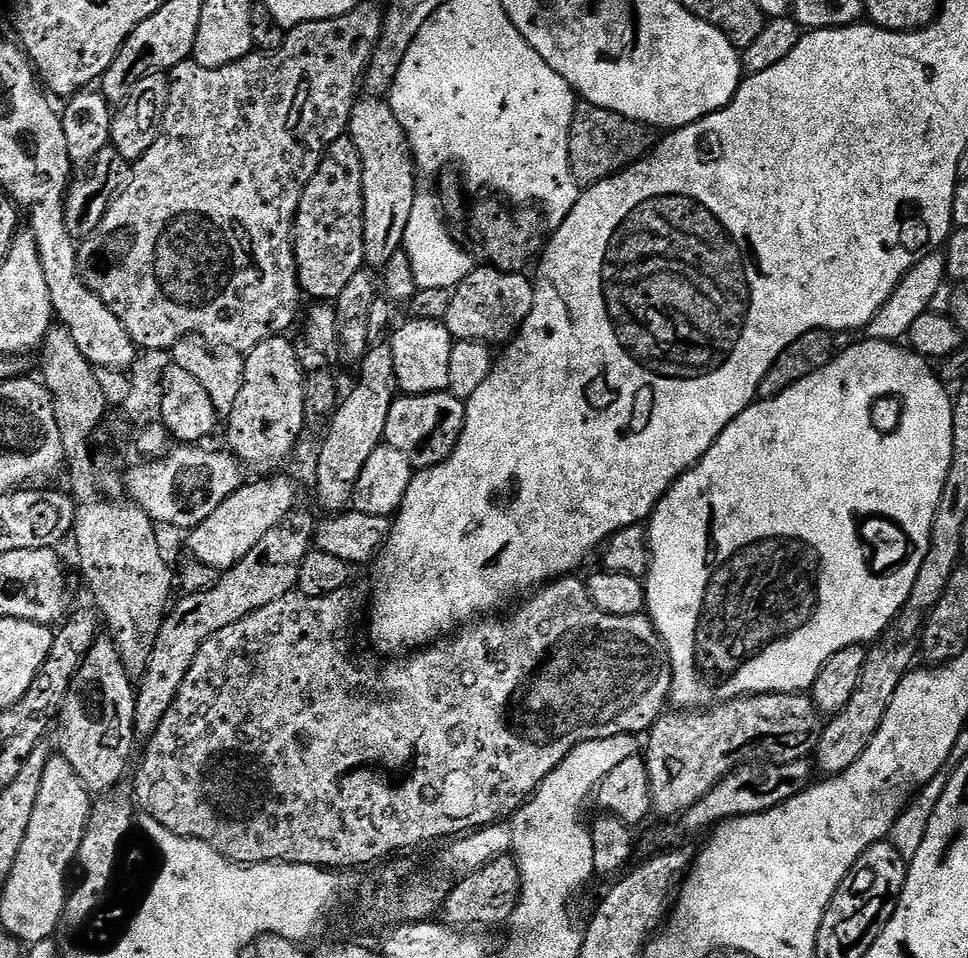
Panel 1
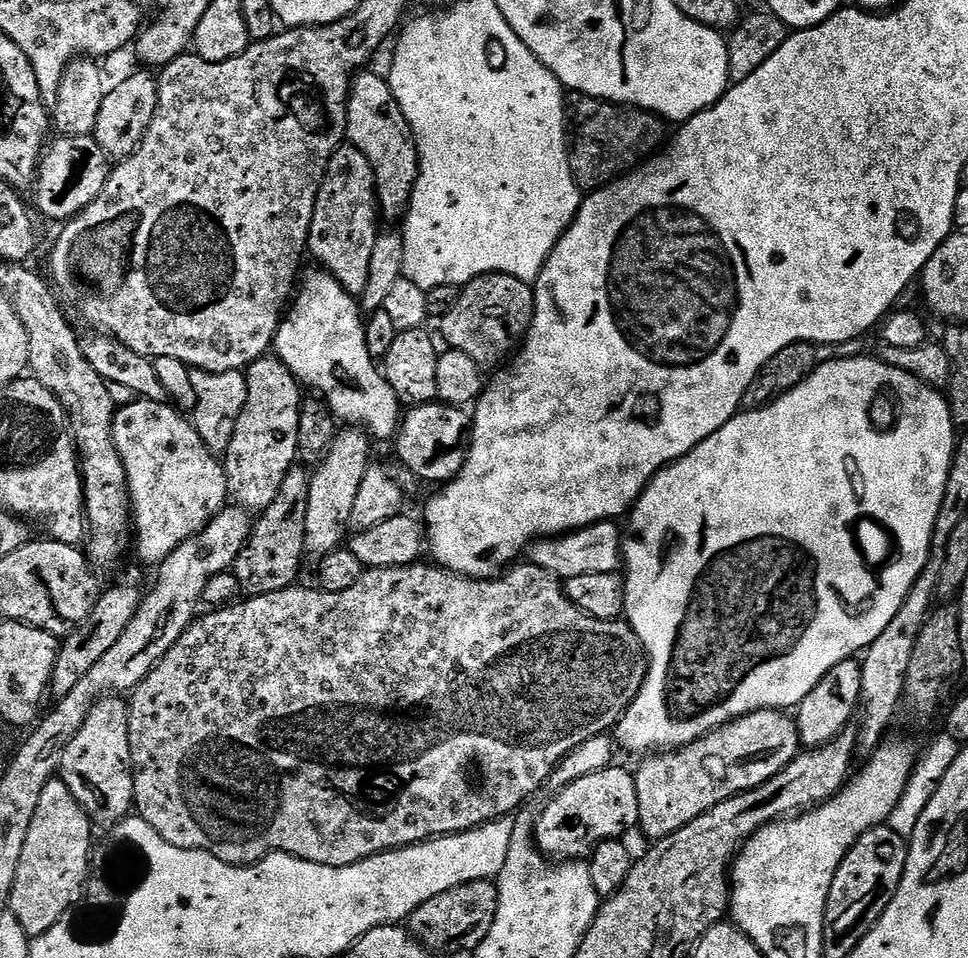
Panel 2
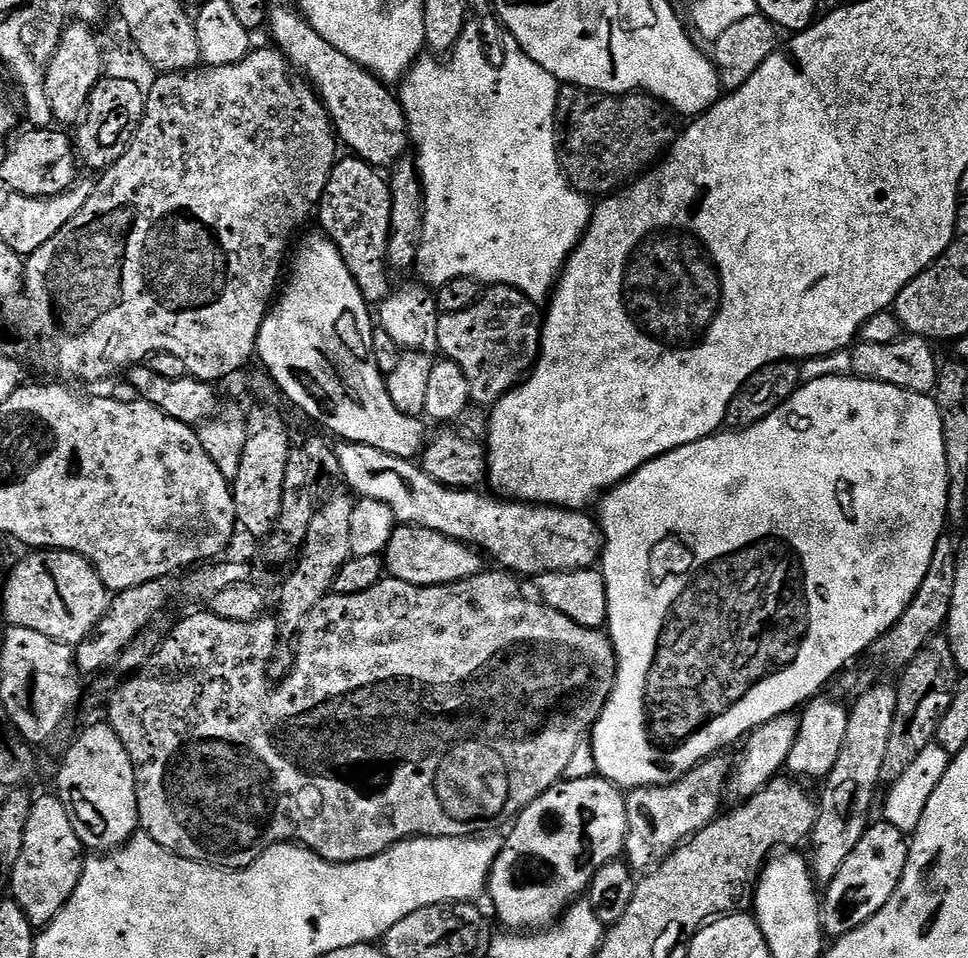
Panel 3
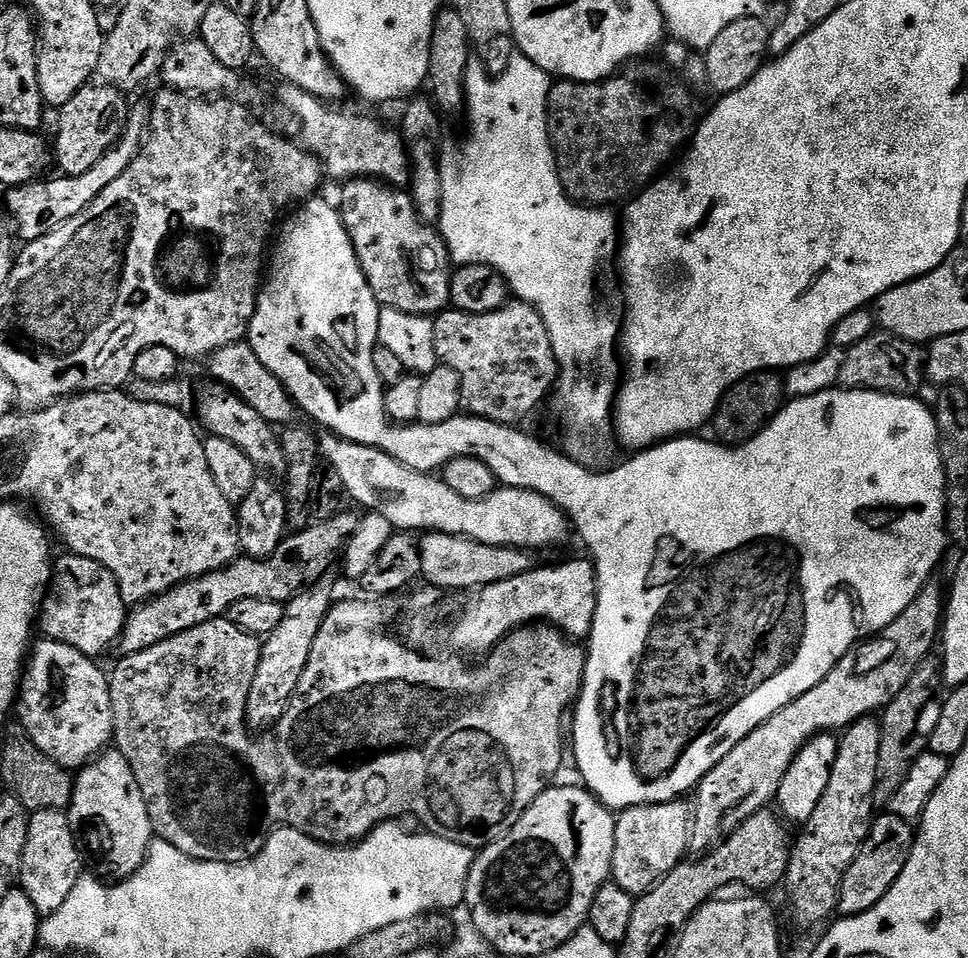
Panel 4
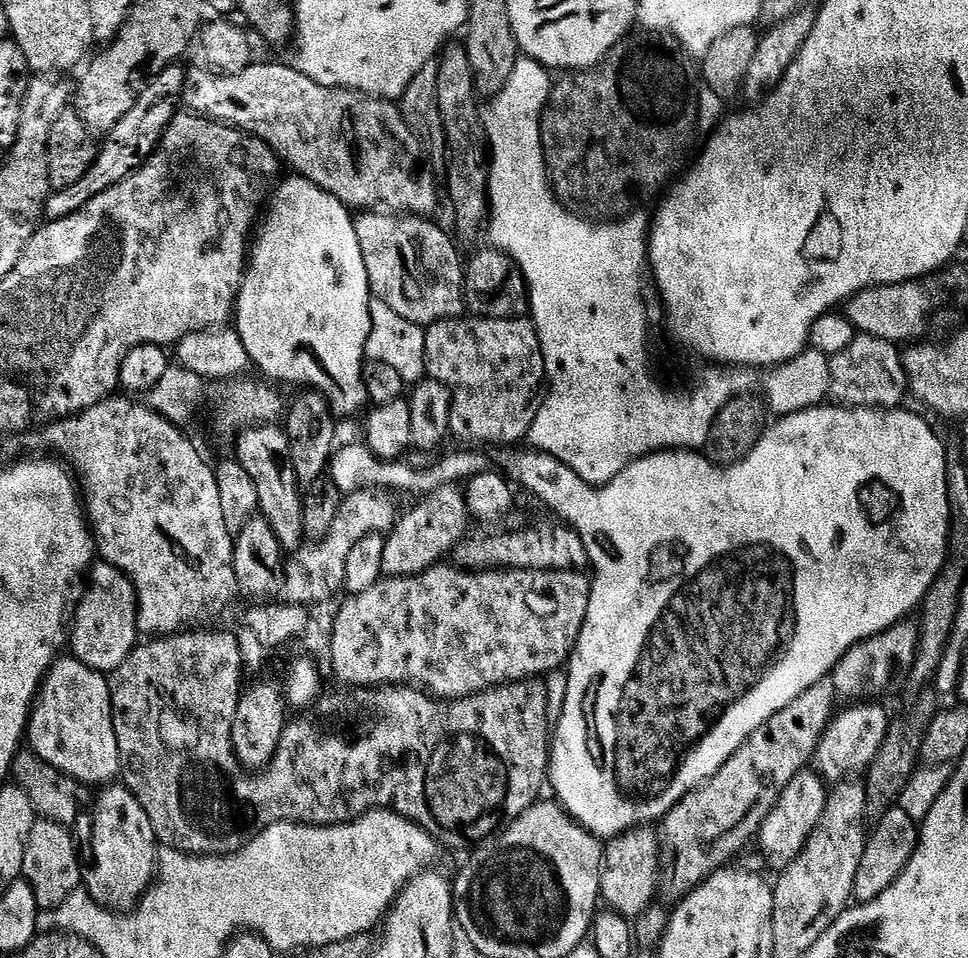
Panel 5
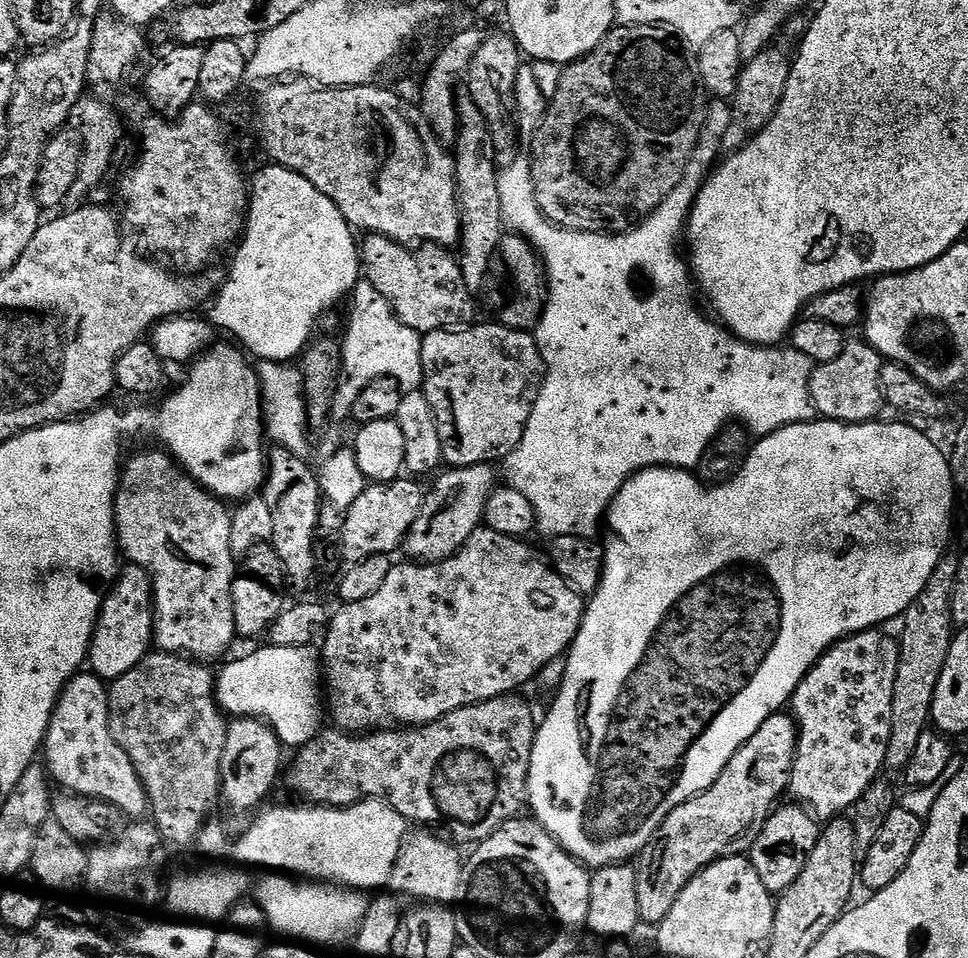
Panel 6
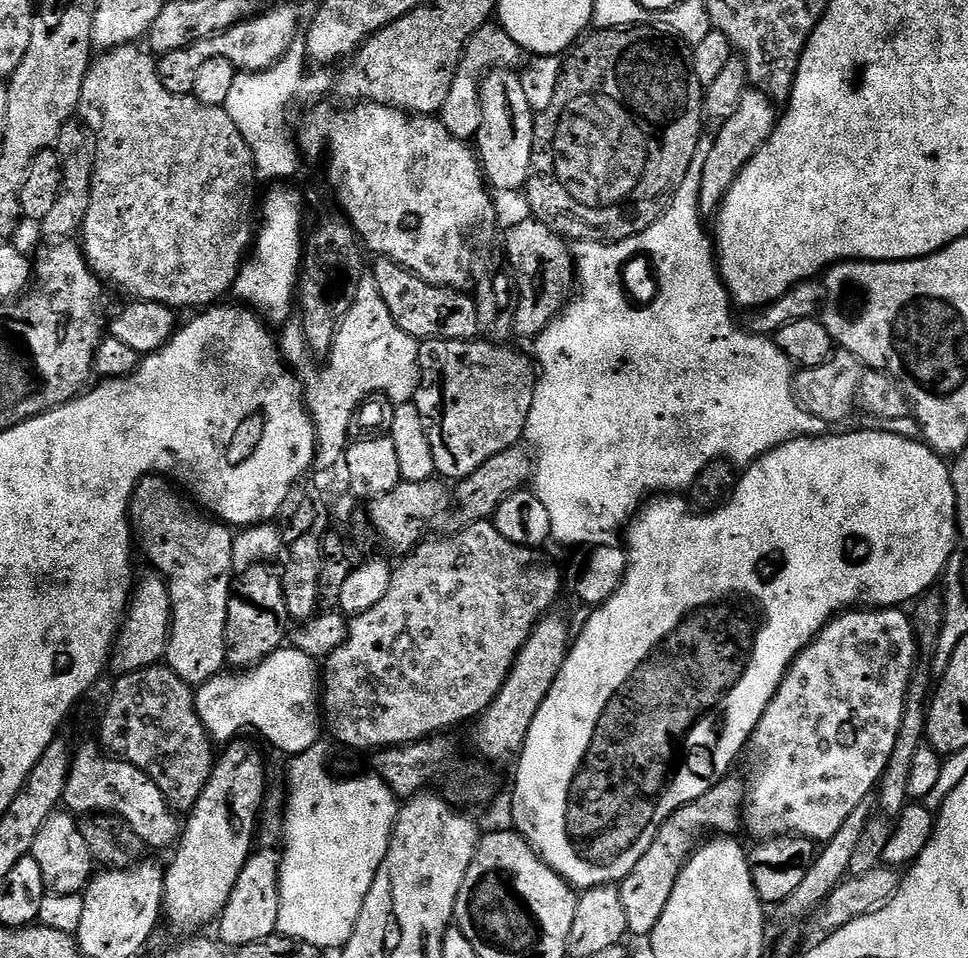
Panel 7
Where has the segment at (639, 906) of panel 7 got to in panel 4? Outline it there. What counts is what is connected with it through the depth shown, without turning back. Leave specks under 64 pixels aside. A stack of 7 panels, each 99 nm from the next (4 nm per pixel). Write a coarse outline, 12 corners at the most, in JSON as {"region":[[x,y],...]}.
{"region":[[925,584],[700,779],[691,851],[775,801],[815,736],[889,705],[929,657],[945,589]]}

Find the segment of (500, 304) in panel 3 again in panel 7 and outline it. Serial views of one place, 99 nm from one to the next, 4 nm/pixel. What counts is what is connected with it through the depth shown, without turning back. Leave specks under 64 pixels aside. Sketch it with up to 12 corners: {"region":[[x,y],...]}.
{"region":[[420,344],[436,476],[525,439],[538,368],[504,344]]}

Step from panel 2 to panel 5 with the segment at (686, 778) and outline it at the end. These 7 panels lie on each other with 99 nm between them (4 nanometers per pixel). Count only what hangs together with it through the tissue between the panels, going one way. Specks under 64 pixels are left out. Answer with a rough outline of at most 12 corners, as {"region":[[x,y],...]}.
{"region":[[648,826],[607,841],[600,898],[639,918],[661,883]]}

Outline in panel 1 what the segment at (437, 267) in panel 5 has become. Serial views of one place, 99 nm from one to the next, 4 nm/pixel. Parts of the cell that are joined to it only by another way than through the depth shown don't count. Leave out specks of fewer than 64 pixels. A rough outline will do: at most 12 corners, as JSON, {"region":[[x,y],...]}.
{"region":[[328,145],[296,212],[300,291],[334,302],[365,267],[362,160]]}

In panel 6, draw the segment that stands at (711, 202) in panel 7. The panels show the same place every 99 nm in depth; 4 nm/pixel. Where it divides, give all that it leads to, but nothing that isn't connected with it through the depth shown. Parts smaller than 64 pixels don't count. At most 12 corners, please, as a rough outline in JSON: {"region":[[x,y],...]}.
{"region":[[769,46],[740,69],[724,152],[774,118],[792,60]]}

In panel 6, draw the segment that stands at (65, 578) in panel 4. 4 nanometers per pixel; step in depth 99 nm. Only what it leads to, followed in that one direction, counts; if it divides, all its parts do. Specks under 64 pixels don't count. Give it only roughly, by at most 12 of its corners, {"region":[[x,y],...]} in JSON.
{"region":[[125,563],[90,642],[105,682],[134,670],[154,644],[152,578]]}

